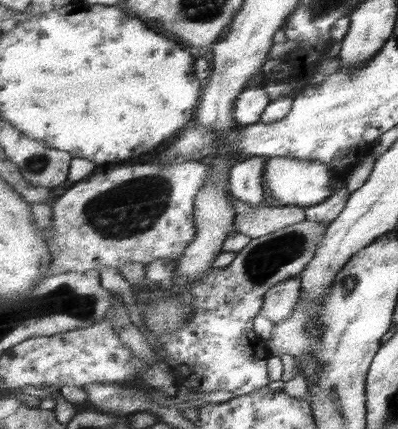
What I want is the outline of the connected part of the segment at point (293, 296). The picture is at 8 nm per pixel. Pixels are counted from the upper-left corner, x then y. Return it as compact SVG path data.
M297 275L275 285L264 299L263 313L275 324L289 319L303 296L303 276Z

